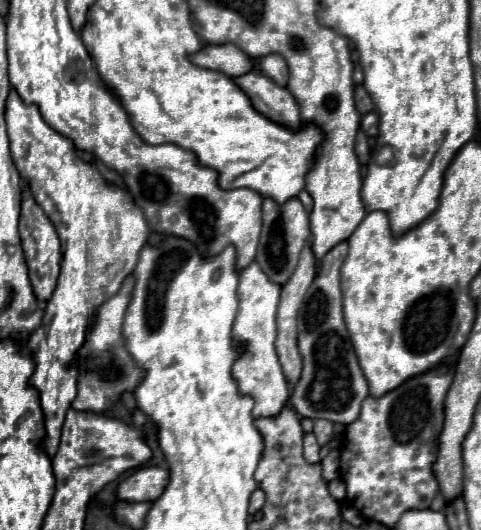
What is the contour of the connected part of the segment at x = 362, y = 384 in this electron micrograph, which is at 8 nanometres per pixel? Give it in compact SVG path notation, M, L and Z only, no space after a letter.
M346 242L334 246L324 256L322 270L304 296L304 304L298 314L298 350L304 368L290 394L290 404L302 418L324 418L344 426L352 424L360 416L360 406L368 396L368 382L360 370L342 316L340 268L346 254Z

